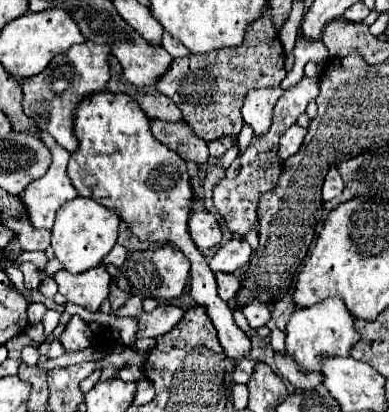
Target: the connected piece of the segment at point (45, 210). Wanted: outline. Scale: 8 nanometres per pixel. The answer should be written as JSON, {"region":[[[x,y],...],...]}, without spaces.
{"region":[[[40,129],[40,139],[43,143],[51,149],[51,155],[53,155],[53,161],[51,161],[51,167],[47,169],[47,173],[43,177],[39,177],[37,181],[33,181],[31,185],[25,187],[23,193],[19,193],[19,201],[25,205],[25,211],[29,215],[29,221],[33,227],[45,227],[45,229],[51,229],[53,227],[53,221],[55,221],[55,215],[57,211],[61,209],[61,205],[65,205],[67,201],[75,199],[77,197],[77,191],[73,189],[67,173],[65,173],[65,167],[67,167],[67,161],[69,161],[69,153],[57,145],[57,142],[45,131]]]}

